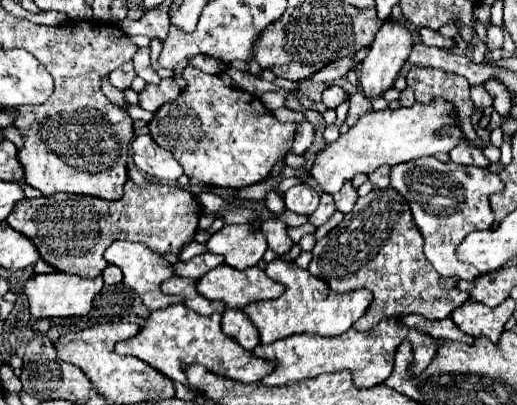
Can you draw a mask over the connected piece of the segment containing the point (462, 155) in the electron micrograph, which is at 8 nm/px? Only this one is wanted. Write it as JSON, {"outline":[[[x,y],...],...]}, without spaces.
{"outline":[[[460,142],[460,146],[456,146],[456,150],[450,152],[450,158],[456,164],[472,164],[472,166],[480,166],[480,168],[490,166],[490,160],[482,154],[482,150],[476,146],[468,146],[466,142]]]}

